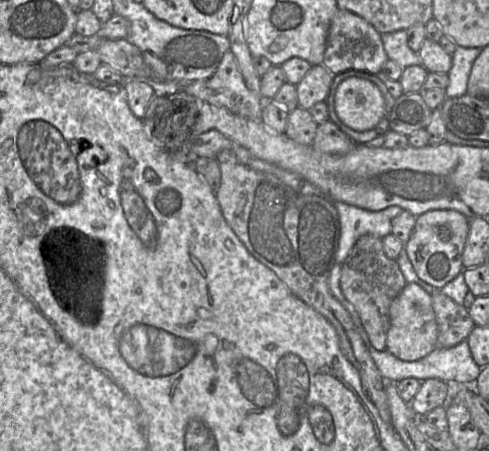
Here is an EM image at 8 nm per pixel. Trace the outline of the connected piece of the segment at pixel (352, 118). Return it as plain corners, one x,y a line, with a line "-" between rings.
349,74
336,89
334,105
339,119
355,131
368,131
385,116
385,100
371,81

